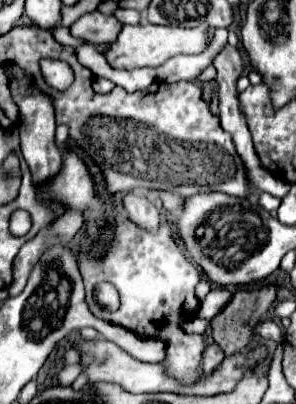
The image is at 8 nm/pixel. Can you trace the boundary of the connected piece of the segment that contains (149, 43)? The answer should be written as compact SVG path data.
M149 22L137 24L137 26L123 24L121 32L117 34L117 40L107 44L107 50L103 52L103 56L107 58L111 68L119 68L119 70L159 66L177 54L201 54L207 48L205 30L207 30L207 26L175 28L175 26L155 26Z

